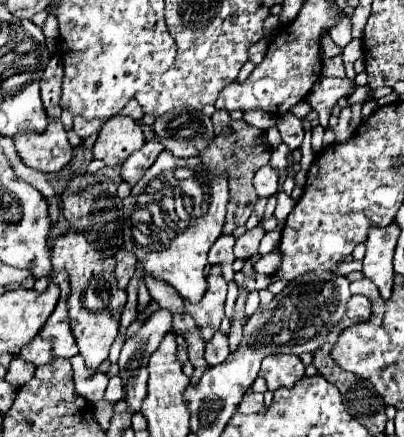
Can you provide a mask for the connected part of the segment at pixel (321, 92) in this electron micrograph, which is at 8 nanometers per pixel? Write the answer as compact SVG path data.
M320 77L318 83L310 89L310 95L306 101L312 105L312 109L318 113L318 119L330 119L330 111L342 97L352 95L356 89L356 83L348 77L336 79L336 77Z

